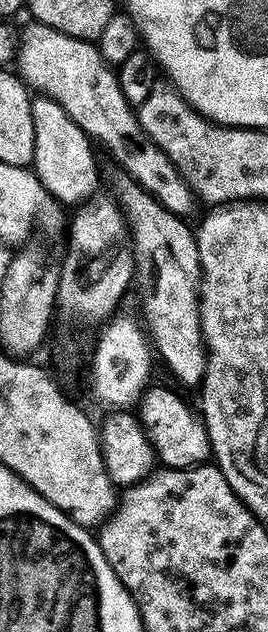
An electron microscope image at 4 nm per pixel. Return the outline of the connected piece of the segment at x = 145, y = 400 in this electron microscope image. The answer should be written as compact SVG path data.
M150 386L141 397L139 418L156 458L164 466L196 467L210 458L211 448L205 420L194 408L192 411L171 388Z

